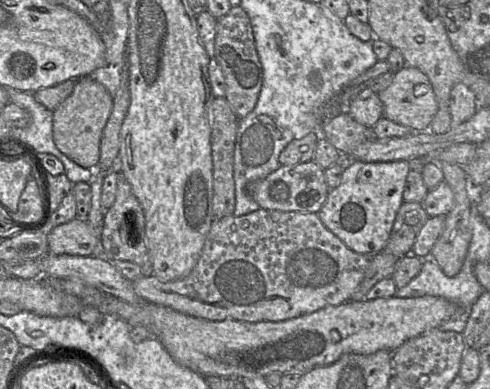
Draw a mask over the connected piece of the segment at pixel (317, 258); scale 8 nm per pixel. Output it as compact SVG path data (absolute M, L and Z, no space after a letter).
M260 208L243 216L232 215L214 219L197 264L185 278L163 282L151 275L131 282L135 293L146 301L195 318L250 323L278 322L349 301L365 277L371 256L356 253L348 248L325 227L318 213Z

